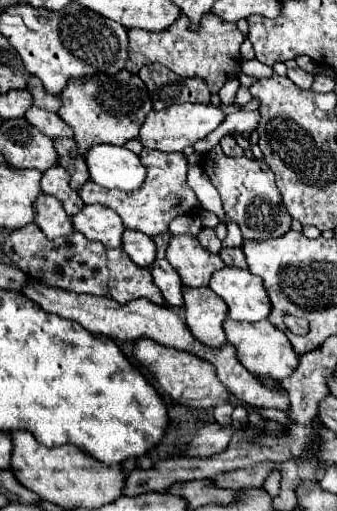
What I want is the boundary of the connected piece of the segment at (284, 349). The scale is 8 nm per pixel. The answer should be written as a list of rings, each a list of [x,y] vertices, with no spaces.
[[[225,320],[223,326],[225,326],[227,342],[237,348],[239,360],[255,376],[269,376],[269,378],[281,382],[283,378],[289,378],[295,372],[295,366],[299,366],[299,356],[295,354],[287,334],[281,332],[277,326],[273,326],[269,320],[261,320],[261,322],[253,322],[253,324]]]

